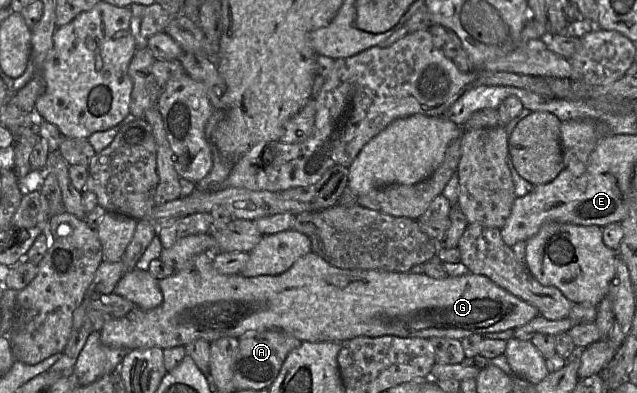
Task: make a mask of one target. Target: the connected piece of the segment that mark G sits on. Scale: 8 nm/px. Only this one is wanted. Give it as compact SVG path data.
M312 251L295 261L286 272L270 276L245 277L238 274L221 274L213 265L211 253L193 256L181 270L159 280L163 295L161 305L145 310L136 306L127 315L107 321L100 329L100 341L109 348L161 349L185 346L196 339L212 342L221 337L239 338L242 335L269 329L284 331L300 341L343 342L354 337L454 338L461 340L470 335L515 329L525 325L540 313L536 307L495 284L487 276L468 273L435 279L425 273L347 270L329 264Z

